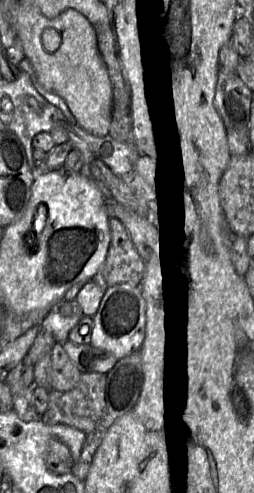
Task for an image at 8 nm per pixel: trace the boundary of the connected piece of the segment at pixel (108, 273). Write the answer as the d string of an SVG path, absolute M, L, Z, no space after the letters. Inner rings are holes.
M116 217L109 218L109 229L110 244L105 263L94 276L94 280L91 281L96 282L104 291L118 284L129 284L140 287L140 281L144 270L144 261L133 246L126 228Z

